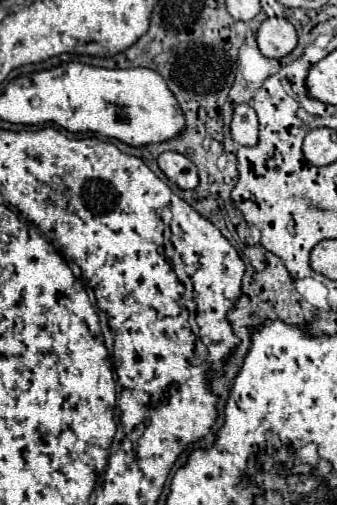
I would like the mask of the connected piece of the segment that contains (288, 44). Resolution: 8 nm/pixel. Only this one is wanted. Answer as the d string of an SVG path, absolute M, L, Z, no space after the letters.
M271 17L261 23L259 33L257 33L257 43L265 57L281 59L295 49L297 33L295 33L295 27L287 19Z

